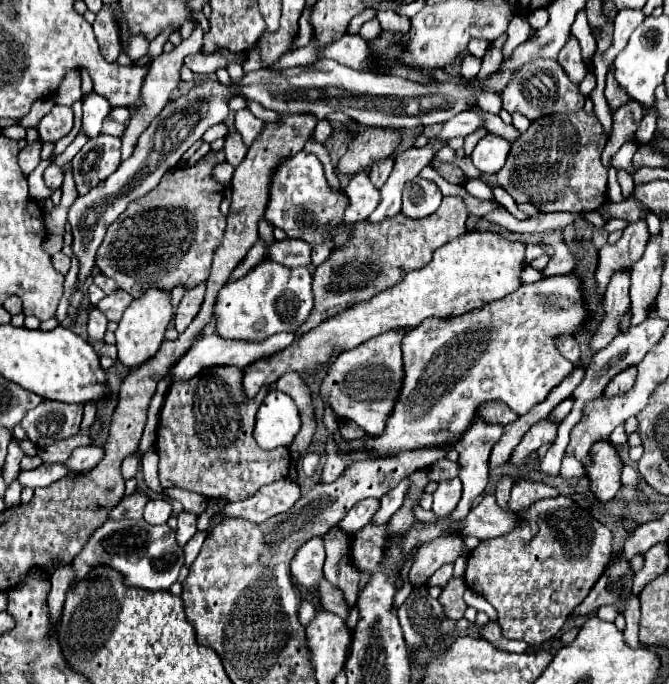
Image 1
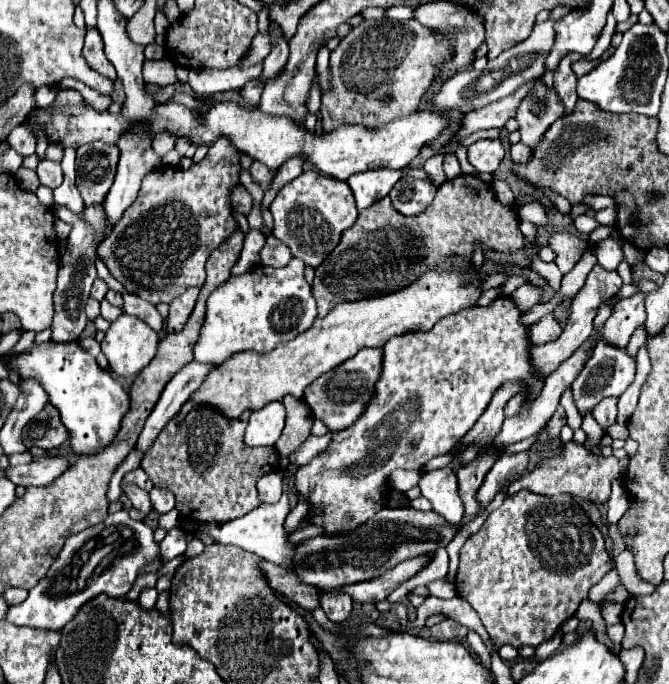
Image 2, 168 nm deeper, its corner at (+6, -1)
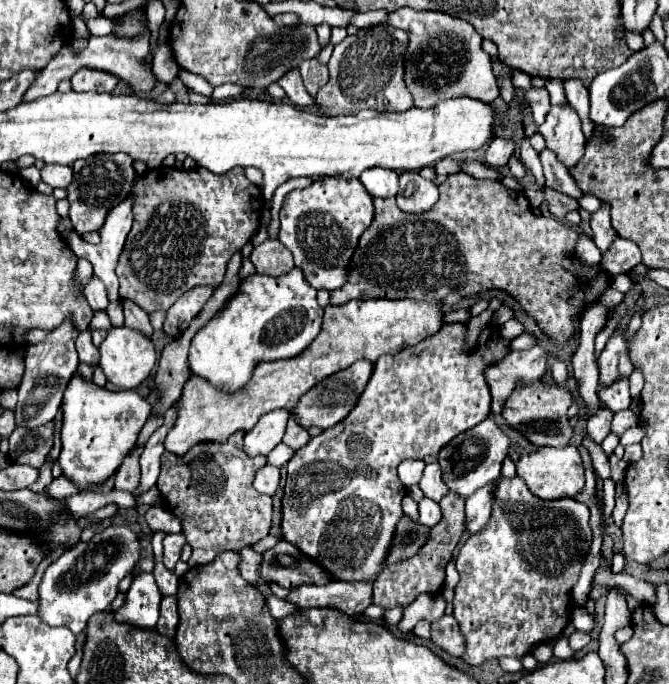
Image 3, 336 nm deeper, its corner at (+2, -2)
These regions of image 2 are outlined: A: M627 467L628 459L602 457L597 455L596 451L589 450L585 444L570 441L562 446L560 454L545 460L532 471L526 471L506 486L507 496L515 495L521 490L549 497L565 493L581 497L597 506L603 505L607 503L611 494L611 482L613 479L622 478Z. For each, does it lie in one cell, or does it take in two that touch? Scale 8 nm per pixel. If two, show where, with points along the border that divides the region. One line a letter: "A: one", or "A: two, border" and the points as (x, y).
A: one

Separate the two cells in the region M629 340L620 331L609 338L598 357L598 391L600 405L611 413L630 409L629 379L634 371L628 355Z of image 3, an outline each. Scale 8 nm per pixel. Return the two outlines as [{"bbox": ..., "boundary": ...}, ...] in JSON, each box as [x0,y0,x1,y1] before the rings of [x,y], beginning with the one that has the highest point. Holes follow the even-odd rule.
[{"bbox":[598,331,634,387],"boundary":[[[622,331],[609,338],[598,357],[598,387],[612,387],[622,379],[630,379],[634,366],[629,360],[628,344]]]},{"bbox":[597,379,632,413],"boundary":[[[622,379],[612,387],[598,387],[597,395],[600,405],[609,408],[611,413],[630,409],[632,397],[630,396],[629,379]]]}]

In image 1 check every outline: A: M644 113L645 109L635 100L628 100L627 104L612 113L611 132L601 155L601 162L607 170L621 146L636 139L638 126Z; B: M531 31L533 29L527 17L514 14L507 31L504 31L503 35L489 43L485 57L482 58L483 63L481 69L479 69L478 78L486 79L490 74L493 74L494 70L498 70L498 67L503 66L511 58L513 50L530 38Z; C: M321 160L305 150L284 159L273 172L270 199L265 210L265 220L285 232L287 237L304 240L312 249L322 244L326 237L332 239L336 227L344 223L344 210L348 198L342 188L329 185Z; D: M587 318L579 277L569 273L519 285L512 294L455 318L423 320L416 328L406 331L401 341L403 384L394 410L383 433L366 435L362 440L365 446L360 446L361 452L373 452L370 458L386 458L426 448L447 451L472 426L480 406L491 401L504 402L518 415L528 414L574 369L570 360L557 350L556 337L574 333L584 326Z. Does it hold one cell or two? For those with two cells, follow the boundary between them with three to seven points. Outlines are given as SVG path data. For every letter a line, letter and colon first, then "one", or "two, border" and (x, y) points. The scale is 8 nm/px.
A: one
B: two, border (506, 31), (507, 38), (502, 45), (503, 57), (500, 62), (501, 65)
C: one
D: one

